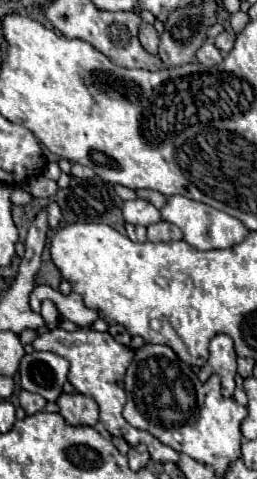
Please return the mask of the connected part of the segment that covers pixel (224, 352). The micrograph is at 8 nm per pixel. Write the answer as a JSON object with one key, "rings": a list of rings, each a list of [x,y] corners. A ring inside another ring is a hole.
{"rings":[[[214,335],[210,341],[210,357],[206,365],[200,369],[198,377],[206,381],[212,373],[218,373],[222,379],[224,397],[232,397],[234,393],[234,375],[236,375],[236,351],[232,339],[228,335]]]}

